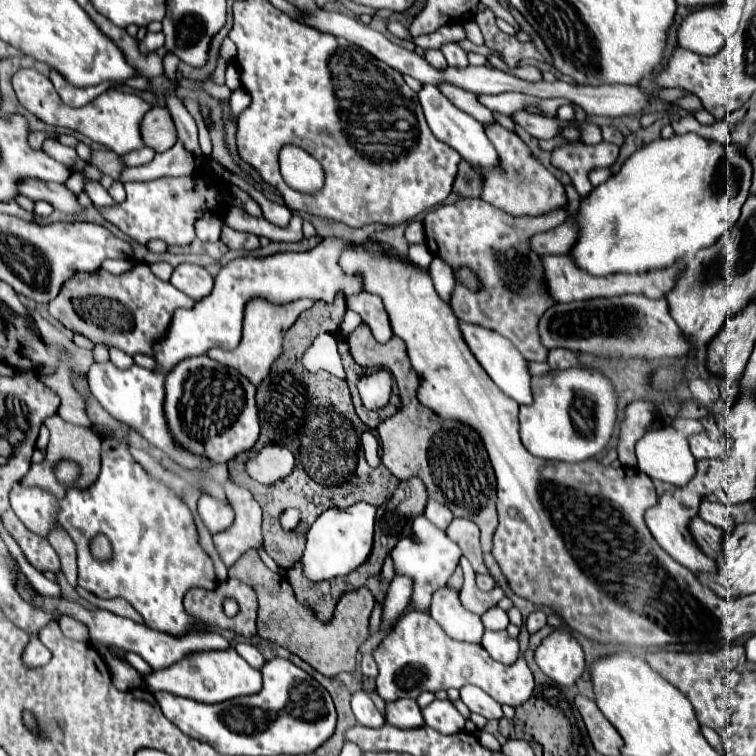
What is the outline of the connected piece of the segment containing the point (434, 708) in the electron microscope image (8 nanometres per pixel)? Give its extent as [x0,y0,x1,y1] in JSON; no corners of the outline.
[423,699,465,735]

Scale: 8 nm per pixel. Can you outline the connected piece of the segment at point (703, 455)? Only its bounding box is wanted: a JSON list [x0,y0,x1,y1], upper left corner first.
[687,435,723,459]

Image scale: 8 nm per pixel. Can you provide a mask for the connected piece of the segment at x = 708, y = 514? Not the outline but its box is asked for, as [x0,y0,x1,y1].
[699,501,735,533]

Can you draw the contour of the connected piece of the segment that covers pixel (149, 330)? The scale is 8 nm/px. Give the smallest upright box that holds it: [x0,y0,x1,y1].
[47,265,195,355]

